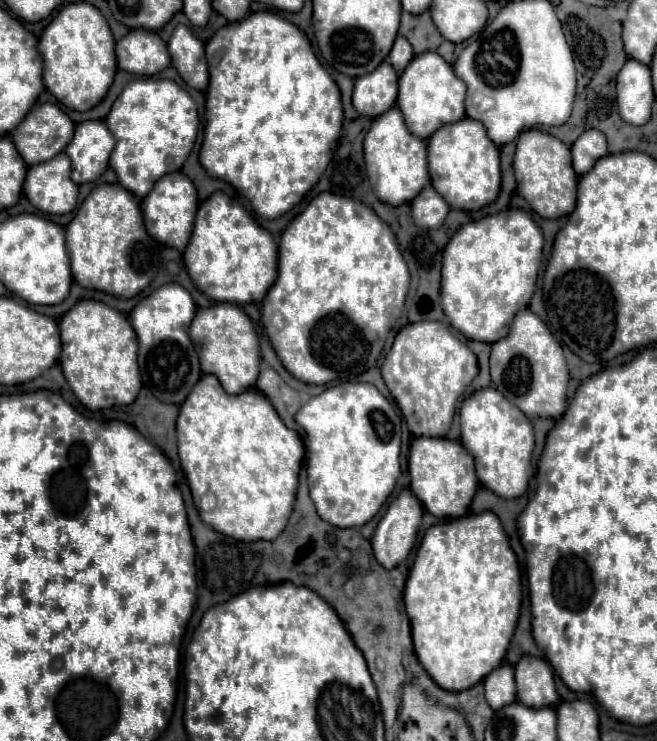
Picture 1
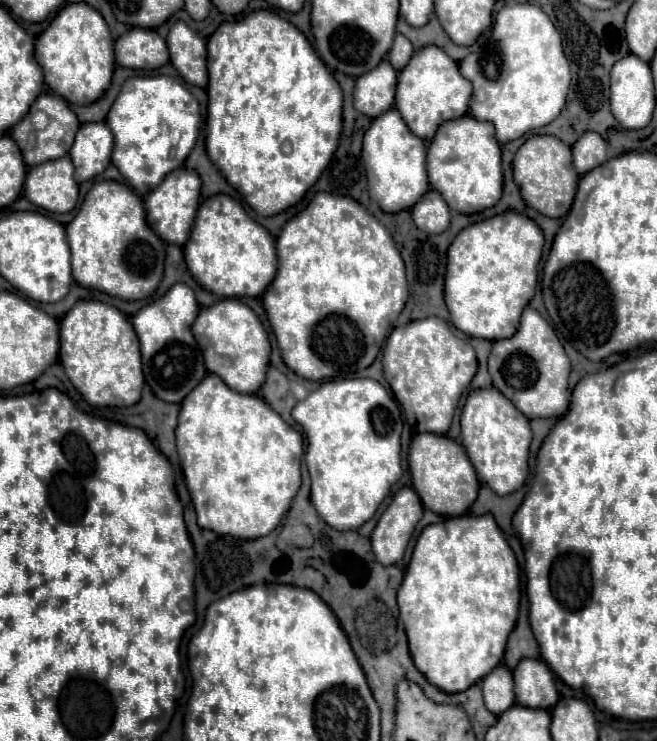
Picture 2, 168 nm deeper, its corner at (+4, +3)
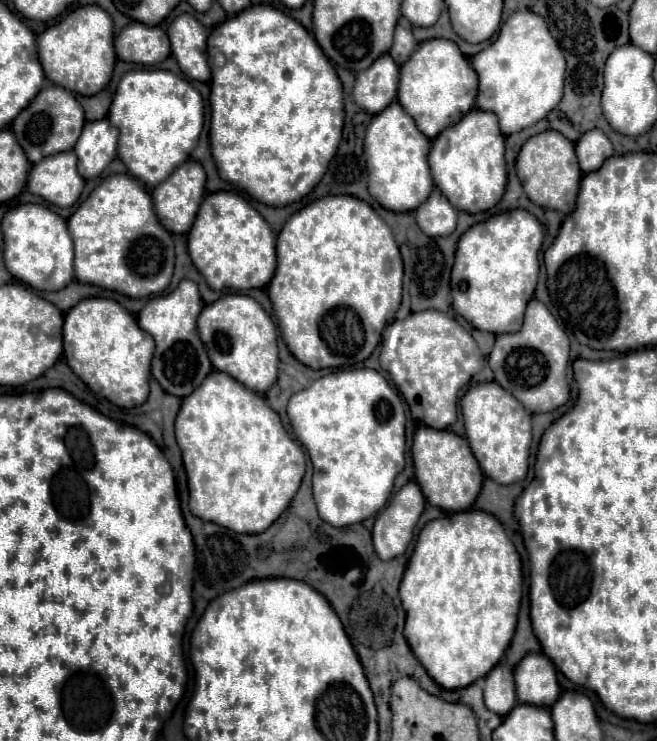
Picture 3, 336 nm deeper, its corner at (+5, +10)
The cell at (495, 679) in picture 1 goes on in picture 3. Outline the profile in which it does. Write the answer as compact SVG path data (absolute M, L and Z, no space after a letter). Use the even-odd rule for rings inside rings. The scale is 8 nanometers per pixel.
M498 663L488 675L484 685L484 703L490 711L504 717L516 705L516 689L512 669L506 663Z

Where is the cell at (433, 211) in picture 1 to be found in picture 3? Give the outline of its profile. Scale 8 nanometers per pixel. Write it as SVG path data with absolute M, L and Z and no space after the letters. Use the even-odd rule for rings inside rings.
M434 189L428 201L416 209L416 221L418 227L430 237L450 235L456 229L456 209L438 189Z

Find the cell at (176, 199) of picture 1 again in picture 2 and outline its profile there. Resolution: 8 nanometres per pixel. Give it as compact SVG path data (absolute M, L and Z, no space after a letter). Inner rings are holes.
M185 168L173 170L165 180L145 198L147 206L147 220L149 226L169 244L183 246L189 238L197 208L199 208L199 192L201 192L201 178L197 172L189 172Z

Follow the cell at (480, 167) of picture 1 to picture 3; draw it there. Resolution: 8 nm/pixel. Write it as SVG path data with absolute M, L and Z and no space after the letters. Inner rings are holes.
M472 109L452 129L444 129L432 141L428 165L434 185L452 201L452 205L466 213L480 213L492 209L506 189L506 136L498 129L498 117L492 111Z

